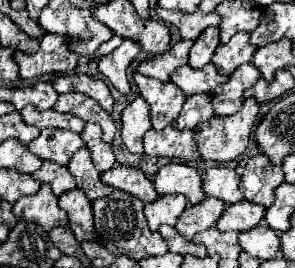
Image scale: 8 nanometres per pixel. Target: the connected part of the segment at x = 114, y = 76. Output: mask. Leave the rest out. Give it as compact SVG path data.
M128 38L112 54L102 56L100 62L98 62L98 70L112 82L112 86L120 94L130 92L130 82L128 82L128 76L126 76L126 68L130 66L130 62L134 60L134 56L138 52L140 52L140 44Z

